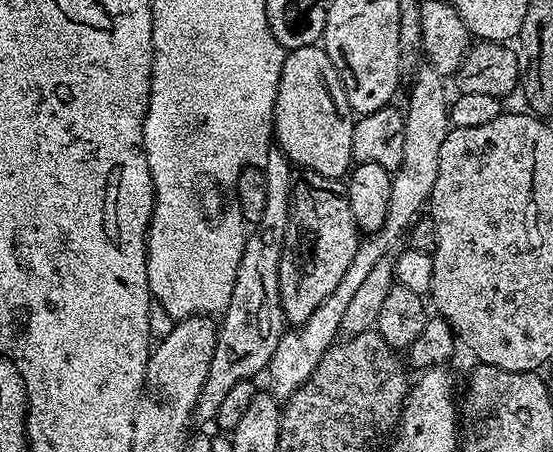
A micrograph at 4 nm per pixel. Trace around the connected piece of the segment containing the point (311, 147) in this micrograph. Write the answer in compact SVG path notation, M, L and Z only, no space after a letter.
M315 44L288 50L283 71L279 75L279 91L275 95L273 137L276 148L283 150L289 162L301 171L318 173L334 179L344 178L354 164L351 147L354 120L355 114L347 103L341 77L335 71L331 59L325 54L324 48L320 44Z

